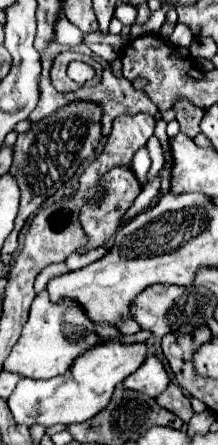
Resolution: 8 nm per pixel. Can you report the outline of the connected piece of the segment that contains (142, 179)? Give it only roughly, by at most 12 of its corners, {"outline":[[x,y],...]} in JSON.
{"outline":[[142,148],[134,156],[132,172],[142,186],[148,184],[150,156]]}

